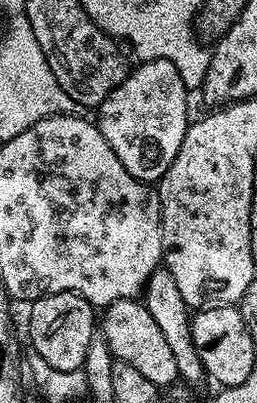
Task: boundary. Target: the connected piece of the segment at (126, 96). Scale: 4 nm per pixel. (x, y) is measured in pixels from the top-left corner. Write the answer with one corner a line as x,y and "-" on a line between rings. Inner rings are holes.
154,59
139,62
129,72
128,77
118,87
114,88
98,106
95,124
100,126
106,143
118,155
122,167
134,175
134,179
145,183
159,182
162,175
174,163
174,155
178,155
178,147
182,147
182,139
186,139
186,131
190,124
188,117
188,97
190,90
182,83
182,75
178,75
178,67
170,63
170,59

